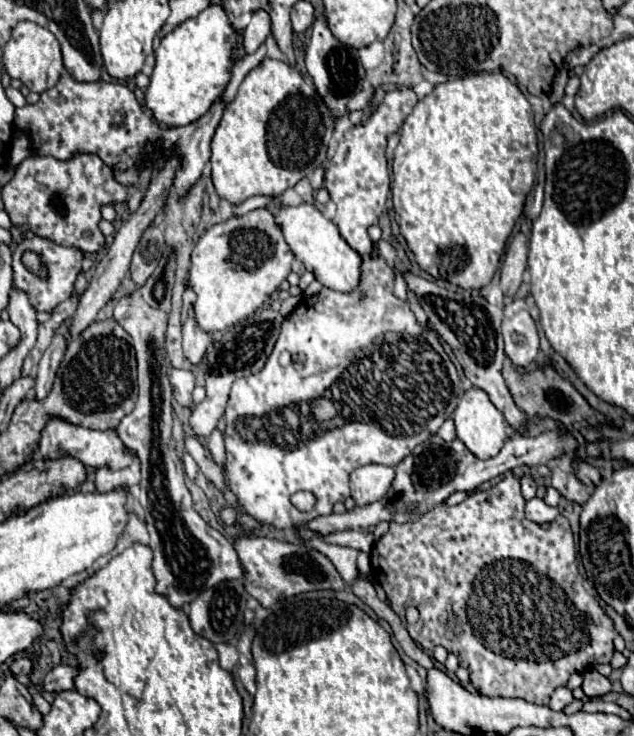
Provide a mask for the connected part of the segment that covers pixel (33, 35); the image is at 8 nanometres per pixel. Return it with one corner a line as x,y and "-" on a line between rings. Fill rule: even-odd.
21,21
15,25
11,39
3,47
3,67
11,75
11,79
19,79
29,91
43,93
57,85
57,79
65,71
63,59
61,59
61,47
57,43
57,37
31,21

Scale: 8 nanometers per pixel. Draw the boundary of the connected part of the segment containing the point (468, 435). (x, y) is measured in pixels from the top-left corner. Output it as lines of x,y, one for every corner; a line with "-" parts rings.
469,389
461,397
461,401
453,413
453,421
457,427
457,439
461,439
465,443
465,447
479,459
495,457
501,451
501,447
507,439
507,433
510,433
509,427
505,423
505,417
497,411
497,407
489,401
487,393
481,389

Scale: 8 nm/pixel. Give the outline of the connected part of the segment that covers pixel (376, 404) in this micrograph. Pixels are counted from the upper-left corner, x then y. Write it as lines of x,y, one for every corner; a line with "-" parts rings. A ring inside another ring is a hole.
363,257
363,279
361,279
361,285
359,285
357,291
353,291
353,293
337,293
333,289
323,287
317,295
313,295
309,299
303,299
295,307
295,311
289,317
285,317
285,321
281,325
281,335
279,335
279,339
277,339
277,343
273,347
273,353
267,359
265,367
257,375
241,377
241,379
237,379
237,383
233,383
231,393
229,393
229,401
227,401
227,409
225,409
225,421
227,421
227,427
225,427
225,451
227,451
225,475
229,479
231,491
243,503
243,509
249,515
253,515
255,519
259,519
261,523
273,525
275,529
291,529
291,527
297,527
299,523
307,523
307,521
311,521
311,519
315,519
319,515
331,515
333,513
333,505
337,501
345,501
350,496
349,477
357,467
367,465
367,463
383,463
383,465
395,467
419,443
423,443
433,433
437,433
437,429
449,417
451,397
453,397
453,407
457,405
457,389
455,389
455,385
453,385
453,381
449,377
447,357
443,357
443,353
441,353
439,337
433,331
429,331
429,329
425,329
425,327
417,323
417,319
415,319
413,311
409,309
409,303
407,301
401,301
401,299
397,299
393,295
393,281
395,281
395,273
393,273
393,269
381,257
377,257
377,259
-
309,399
313,399
315,403
317,401
323,401
321,403
323,409
311,409
313,407
313,401
309,401
-
287,411
293,413
295,417
299,417
299,421
289,421
289,417
285,417
-
297,491
311,491
311,493
315,493
317,505
315,505
313,511
301,513
299,509
295,509
293,505
289,505
289,497
293,493
297,493

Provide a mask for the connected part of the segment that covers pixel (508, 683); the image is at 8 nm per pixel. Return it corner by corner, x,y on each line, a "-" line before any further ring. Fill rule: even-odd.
507,475
495,487
491,487
487,491
477,491
477,493
469,495
463,503
459,503
455,507
449,507
449,505
441,503
433,511
425,513
417,521
403,523
403,525
391,523
389,531
373,545
371,551
371,575
373,575
373,579
377,579
383,585
391,609
401,617
401,621
407,627
407,631
413,637
413,641
419,643
427,651
433,651
437,645
443,645
447,651
455,653
459,657
459,665
469,669
471,683
475,685
475,689
481,695
487,695
487,697
521,697
521,699
525,699
529,703
535,703
535,705
549,705
551,693
557,687
567,685
567,681
569,681
569,677
573,673
589,671
589,669
593,669
599,663
609,663
611,661
613,651
615,651
615,647
613,647
615,627
613,627
613,621
599,607
597,599
591,597
585,591
585,587
583,587
583,577
581,577
581,573
577,569
577,563
575,563
575,541
573,541
573,533
571,533
569,521
563,515
559,515
555,519
555,523
551,523
549,529
541,529
537,523
533,523
533,521
529,521
525,517
523,507
525,507
525,499
523,499
521,489
519,489
519,479
513,477
513,475
-
411,605
419,609
419,621
415,625
409,625
405,621
405,609
411,607

